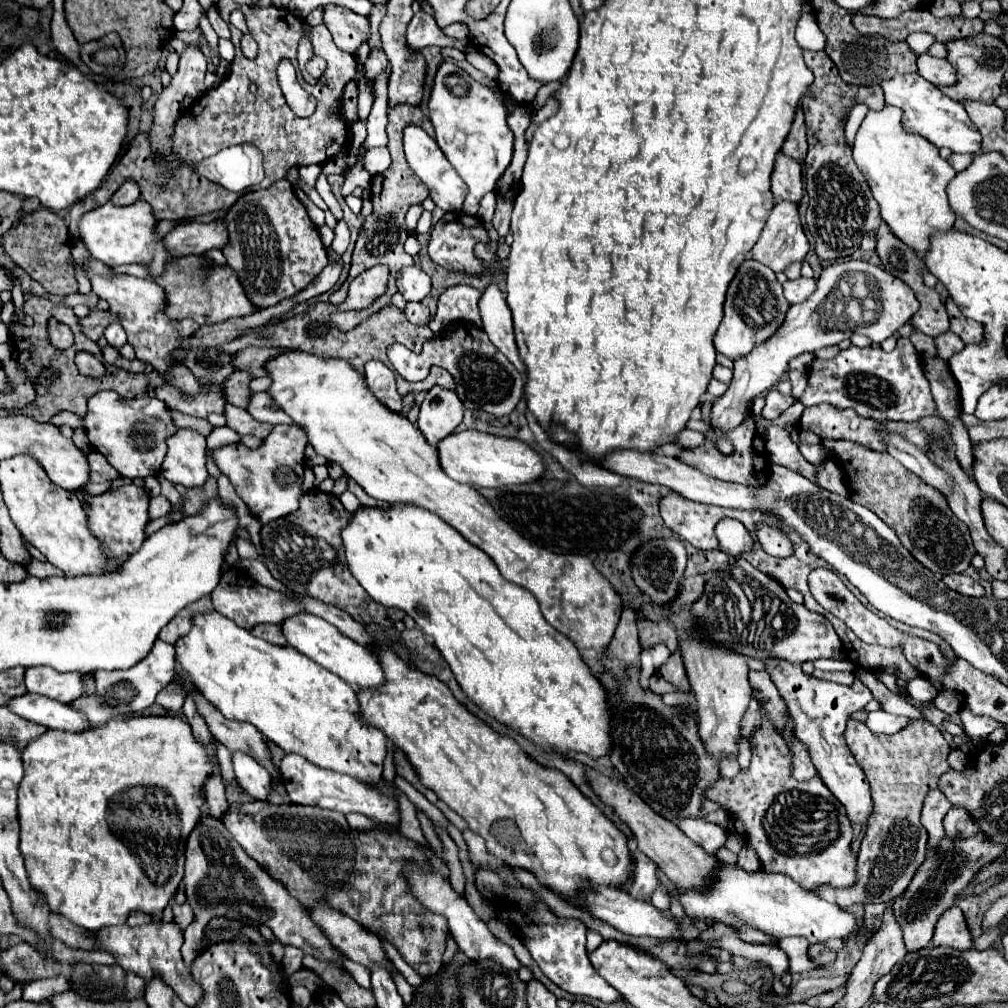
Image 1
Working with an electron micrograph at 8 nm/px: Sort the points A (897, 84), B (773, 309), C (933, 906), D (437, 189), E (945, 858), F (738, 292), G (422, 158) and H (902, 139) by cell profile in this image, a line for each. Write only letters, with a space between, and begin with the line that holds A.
A
B F
C E
D G
H

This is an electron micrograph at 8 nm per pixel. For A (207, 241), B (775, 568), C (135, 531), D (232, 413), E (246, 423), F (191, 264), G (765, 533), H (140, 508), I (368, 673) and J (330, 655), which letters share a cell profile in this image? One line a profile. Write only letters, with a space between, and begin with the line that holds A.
A
B
C H
D E
F
G
I J

